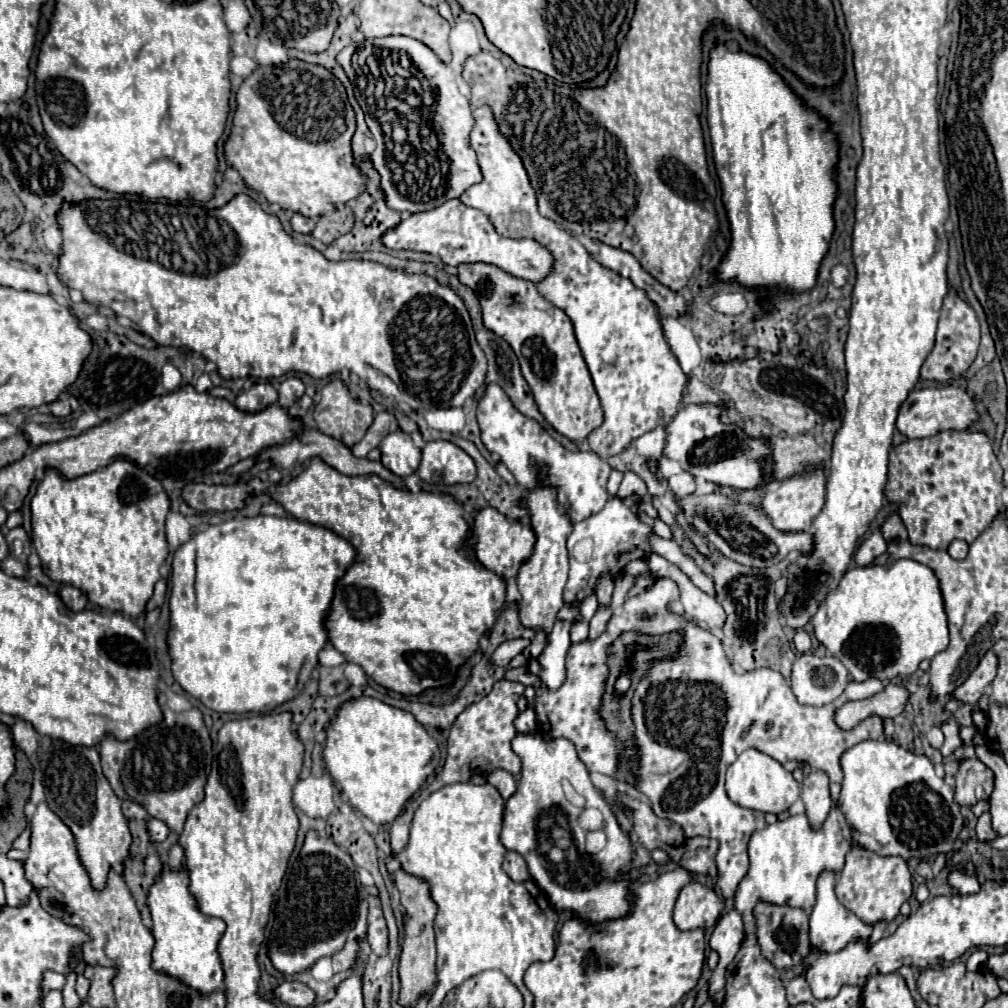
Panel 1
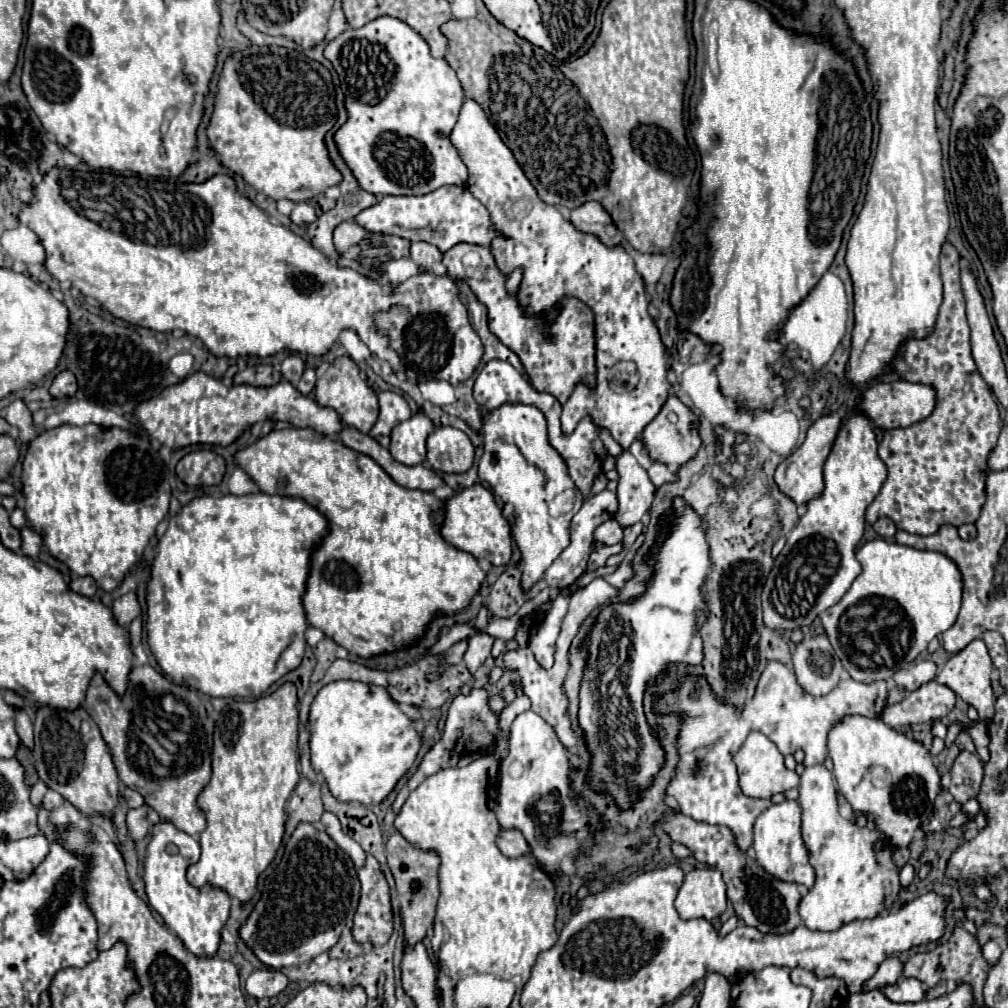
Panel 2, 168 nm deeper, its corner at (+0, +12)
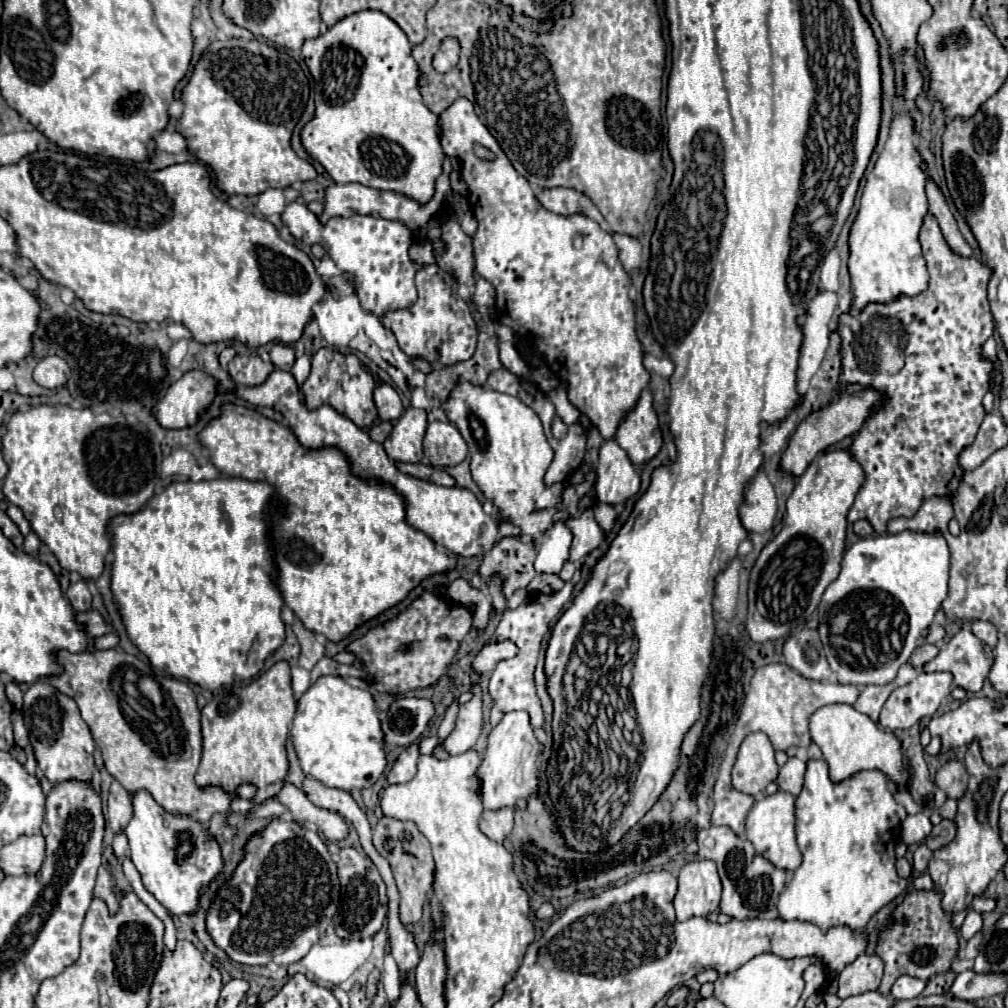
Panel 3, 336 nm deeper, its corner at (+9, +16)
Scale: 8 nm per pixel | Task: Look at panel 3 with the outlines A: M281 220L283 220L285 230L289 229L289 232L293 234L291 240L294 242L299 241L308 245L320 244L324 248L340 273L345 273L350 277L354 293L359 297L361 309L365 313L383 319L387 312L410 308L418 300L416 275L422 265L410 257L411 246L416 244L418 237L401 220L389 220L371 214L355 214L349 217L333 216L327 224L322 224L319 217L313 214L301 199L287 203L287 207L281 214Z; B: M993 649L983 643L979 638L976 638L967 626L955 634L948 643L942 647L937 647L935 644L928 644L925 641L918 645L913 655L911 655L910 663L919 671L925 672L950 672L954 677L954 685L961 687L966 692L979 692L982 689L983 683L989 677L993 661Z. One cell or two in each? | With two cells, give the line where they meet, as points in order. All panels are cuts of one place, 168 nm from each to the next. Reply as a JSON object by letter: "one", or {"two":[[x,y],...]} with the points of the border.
{"A":"one","B":{"two":[[940,648],[922,667],[922,670]]}}

